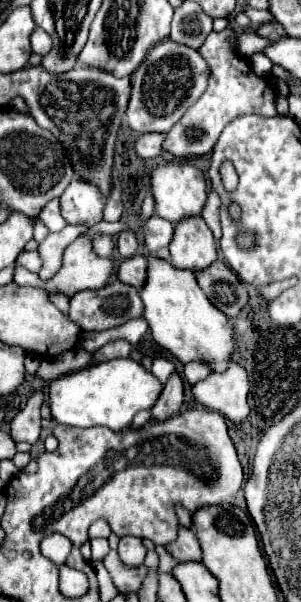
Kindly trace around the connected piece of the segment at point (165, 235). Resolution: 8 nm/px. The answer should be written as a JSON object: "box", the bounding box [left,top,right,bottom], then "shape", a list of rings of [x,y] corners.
{"box":[144,216,174,254],"shape":[[[150,216],[144,222],[144,240],[146,240],[146,248],[150,250],[150,254],[156,254],[162,246],[168,246],[174,234],[174,226],[172,222],[164,222],[164,218],[160,216]]]}

